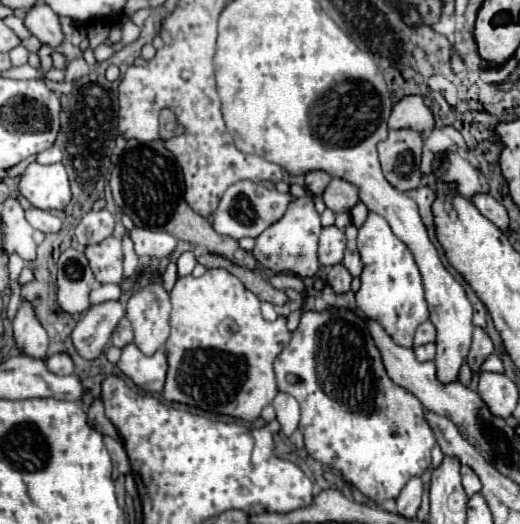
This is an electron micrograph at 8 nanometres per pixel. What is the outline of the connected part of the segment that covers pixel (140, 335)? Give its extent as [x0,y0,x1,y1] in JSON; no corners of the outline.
[126,282,170,356]

